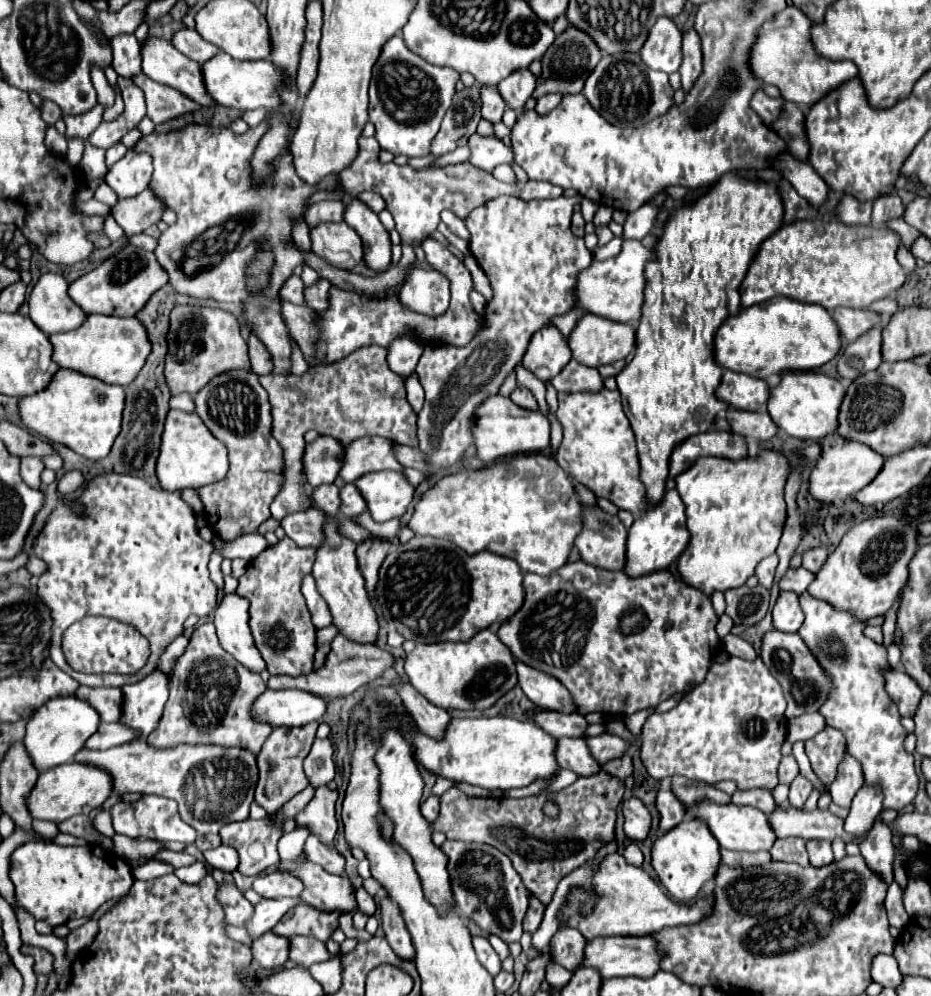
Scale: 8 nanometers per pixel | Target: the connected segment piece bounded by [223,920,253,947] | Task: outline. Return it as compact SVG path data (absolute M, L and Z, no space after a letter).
M225 920L223 921L223 924L228 937L235 941L244 943L249 947L251 946L253 939L251 939L249 933L247 933L247 930L245 928L235 927L227 923Z

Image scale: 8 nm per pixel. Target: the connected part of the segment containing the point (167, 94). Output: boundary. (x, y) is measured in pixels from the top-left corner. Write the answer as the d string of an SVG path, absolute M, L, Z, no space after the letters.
M143 73L133 75L131 81L145 93L145 99L147 99L147 117L155 125L161 125L161 123L165 123L165 121L169 121L173 117L179 117L179 115L189 113L189 111L193 111L193 109L199 107L195 101L191 101L189 97L185 97L177 89L165 87L161 83L155 83L149 77L145 77Z

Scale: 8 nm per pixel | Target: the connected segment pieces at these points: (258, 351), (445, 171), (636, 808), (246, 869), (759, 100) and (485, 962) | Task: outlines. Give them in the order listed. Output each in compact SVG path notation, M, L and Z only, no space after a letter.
M249 335L249 341L247 341L247 345L249 345L251 369L253 369L255 373L259 373L259 375L267 375L267 373L271 373L271 369L273 369L271 355L265 351L263 343L261 343L257 337Z
M369 137L359 139L359 155L351 169L341 173L343 187L349 191L349 199L359 195L361 191L377 191L385 203L391 215L395 217L397 231L401 235L403 243L421 245L421 241L433 233L439 225L439 213L443 209L451 209L457 217L465 219L475 207L487 203L489 199L495 199L499 195L515 195L519 199L549 199L549 197L561 197L563 189L551 183L543 181L527 181L519 185L507 185L497 181L491 173L471 165L471 163L457 163L447 167L431 167L431 169L411 169L409 165L395 165L395 163L381 163L377 159L379 155L379 143Z
M625 797L621 803L625 817L625 835L631 839L645 839L651 829L651 815L637 797Z
M273 815L263 821L247 819L239 823L225 825L219 831L221 843L233 847L239 853L239 871L243 875L255 877L279 863L277 841L283 835L281 825L273 823Z
M757 89L753 99L751 99L751 109L763 119L765 125L775 121L775 117L779 115L781 107L783 107L783 99L771 99L761 89Z
M473 937L473 947L475 947L479 963L495 977L501 971L501 959L495 953L495 949L489 945L489 941L485 937Z

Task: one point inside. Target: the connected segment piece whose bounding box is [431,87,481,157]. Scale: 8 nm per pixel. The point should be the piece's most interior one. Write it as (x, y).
(460, 123)

